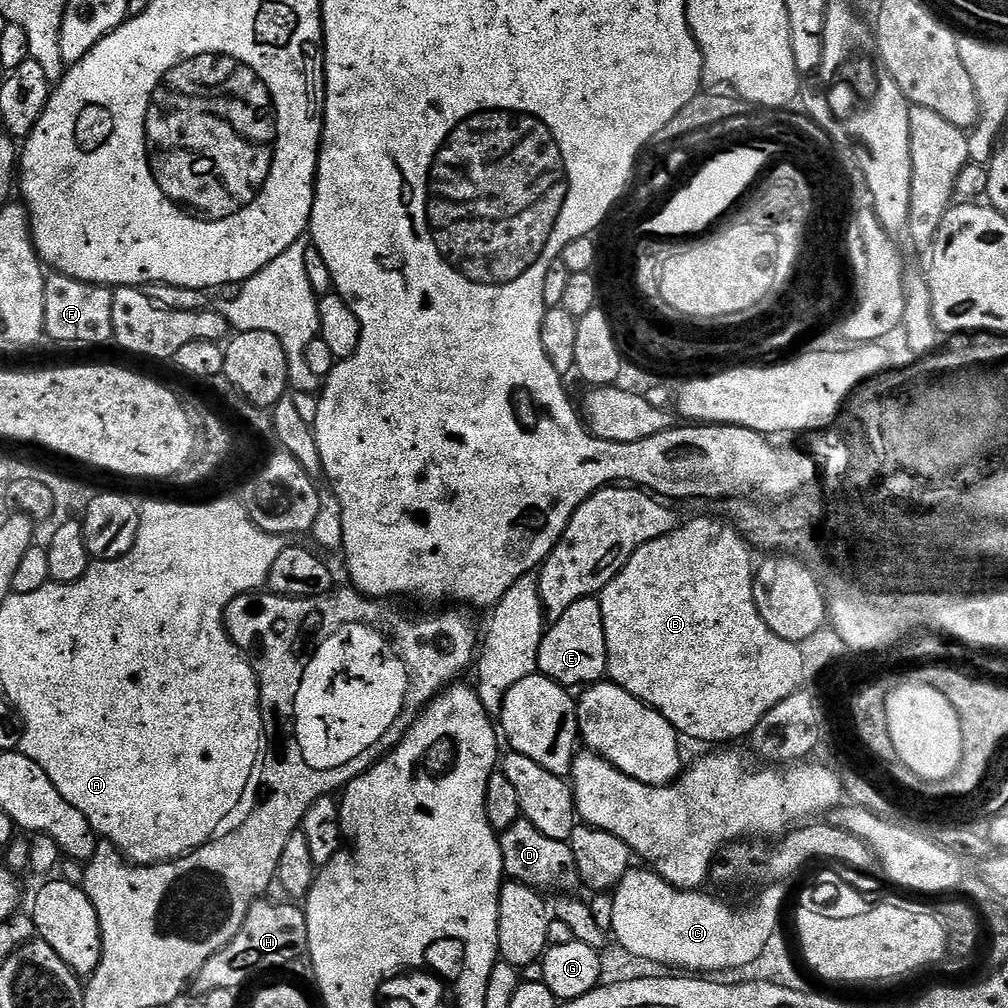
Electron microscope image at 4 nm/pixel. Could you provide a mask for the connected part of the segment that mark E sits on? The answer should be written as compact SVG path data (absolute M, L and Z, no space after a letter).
M599 599L576 600L562 618L547 625L536 663L539 675L564 685L569 690L599 684L608 674L606 630L602 626Z

